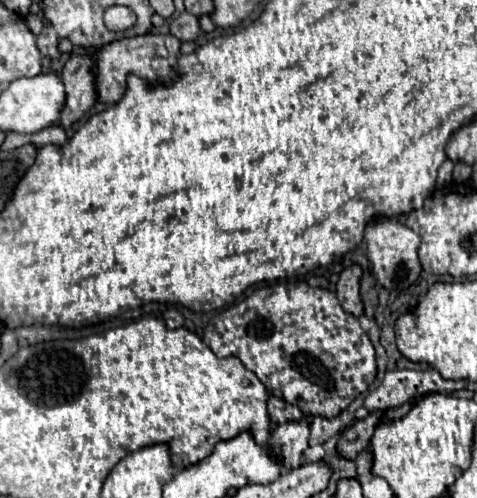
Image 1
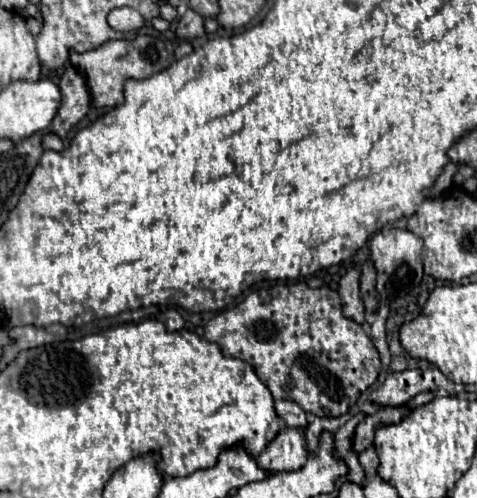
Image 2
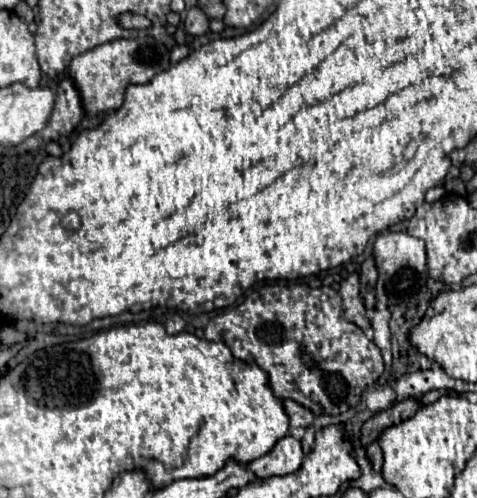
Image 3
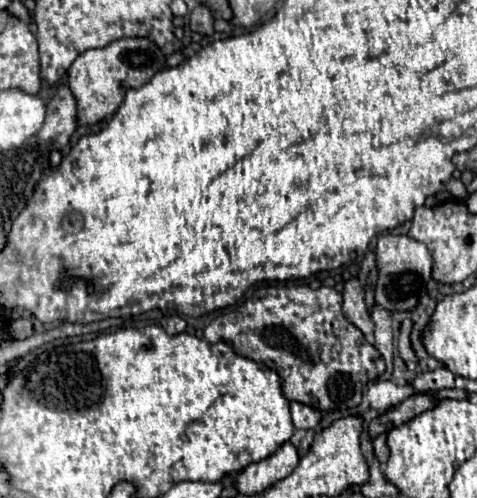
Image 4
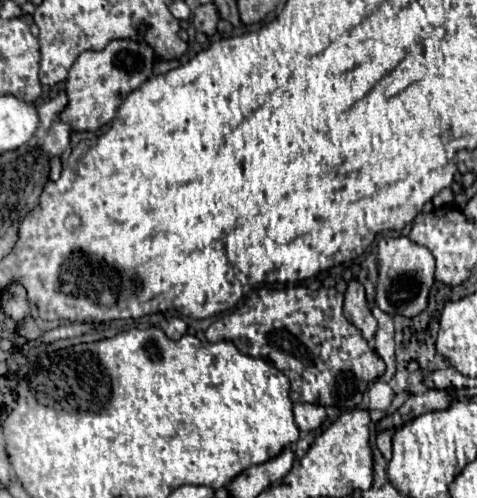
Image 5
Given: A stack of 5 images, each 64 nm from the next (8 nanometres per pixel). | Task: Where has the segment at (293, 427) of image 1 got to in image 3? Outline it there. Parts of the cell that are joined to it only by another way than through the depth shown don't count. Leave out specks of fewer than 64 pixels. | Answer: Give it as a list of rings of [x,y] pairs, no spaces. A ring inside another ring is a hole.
[[[288,434],[280,438],[268,454],[252,460],[248,466],[250,470],[254,470],[258,478],[270,478],[270,476],[284,476],[284,474],[296,472],[302,460],[304,460],[304,452],[302,452],[300,440]]]

